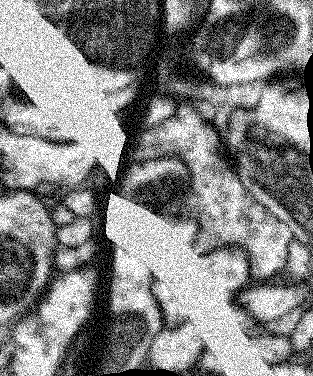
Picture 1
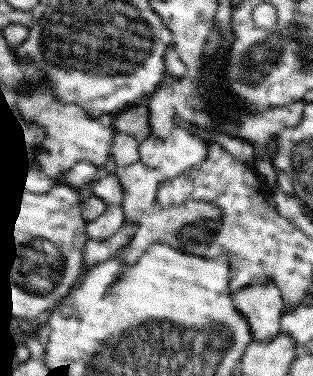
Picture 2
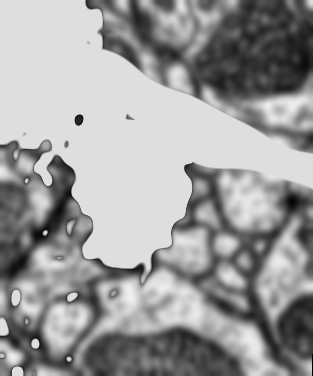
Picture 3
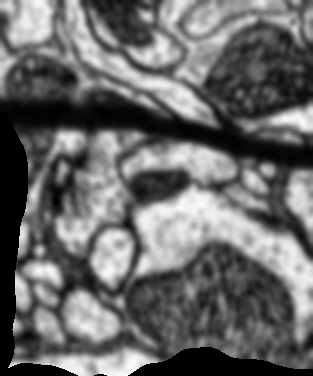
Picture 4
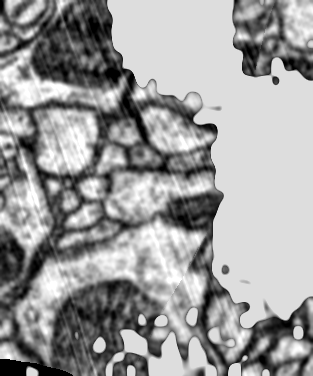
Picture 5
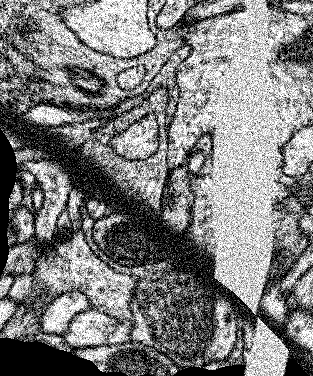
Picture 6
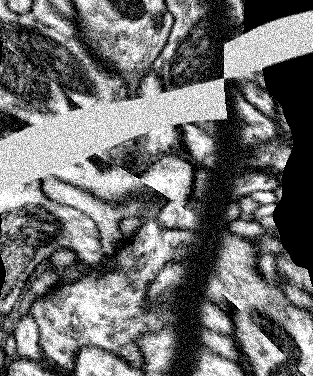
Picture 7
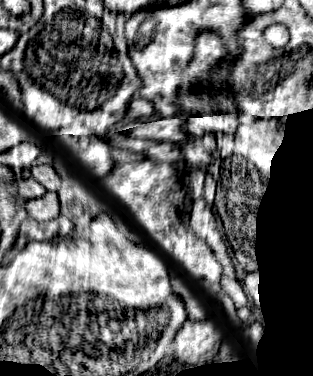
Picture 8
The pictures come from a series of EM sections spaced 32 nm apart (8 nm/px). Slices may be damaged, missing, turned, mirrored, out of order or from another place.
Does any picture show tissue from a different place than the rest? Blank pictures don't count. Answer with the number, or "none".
6

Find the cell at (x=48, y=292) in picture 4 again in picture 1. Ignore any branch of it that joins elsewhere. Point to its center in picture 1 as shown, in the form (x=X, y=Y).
(x=281, y=327)

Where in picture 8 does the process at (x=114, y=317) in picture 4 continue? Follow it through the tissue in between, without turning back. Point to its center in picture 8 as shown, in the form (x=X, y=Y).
(x=194, y=342)

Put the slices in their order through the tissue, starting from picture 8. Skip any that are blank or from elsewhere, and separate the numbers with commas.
8, 2, 1, 7, 3, 5, 4

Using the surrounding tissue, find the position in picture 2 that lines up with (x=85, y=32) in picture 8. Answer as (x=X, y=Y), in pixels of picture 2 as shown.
(x=98, y=1)

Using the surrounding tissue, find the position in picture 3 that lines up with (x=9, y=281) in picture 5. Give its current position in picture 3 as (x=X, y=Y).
(x=292, y=350)

